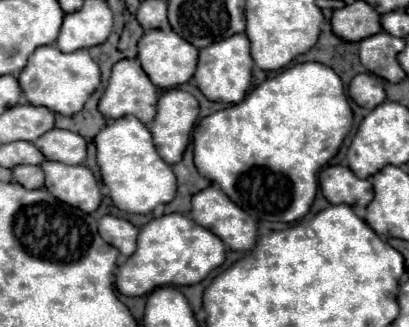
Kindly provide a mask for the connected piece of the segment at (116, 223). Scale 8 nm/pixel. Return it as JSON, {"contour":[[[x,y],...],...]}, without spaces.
{"contour":[[[104,216],[98,222],[98,228],[100,228],[100,236],[104,236],[108,244],[118,248],[120,254],[132,256],[132,252],[136,250],[136,236],[138,236],[138,228],[134,224],[116,216]]]}

